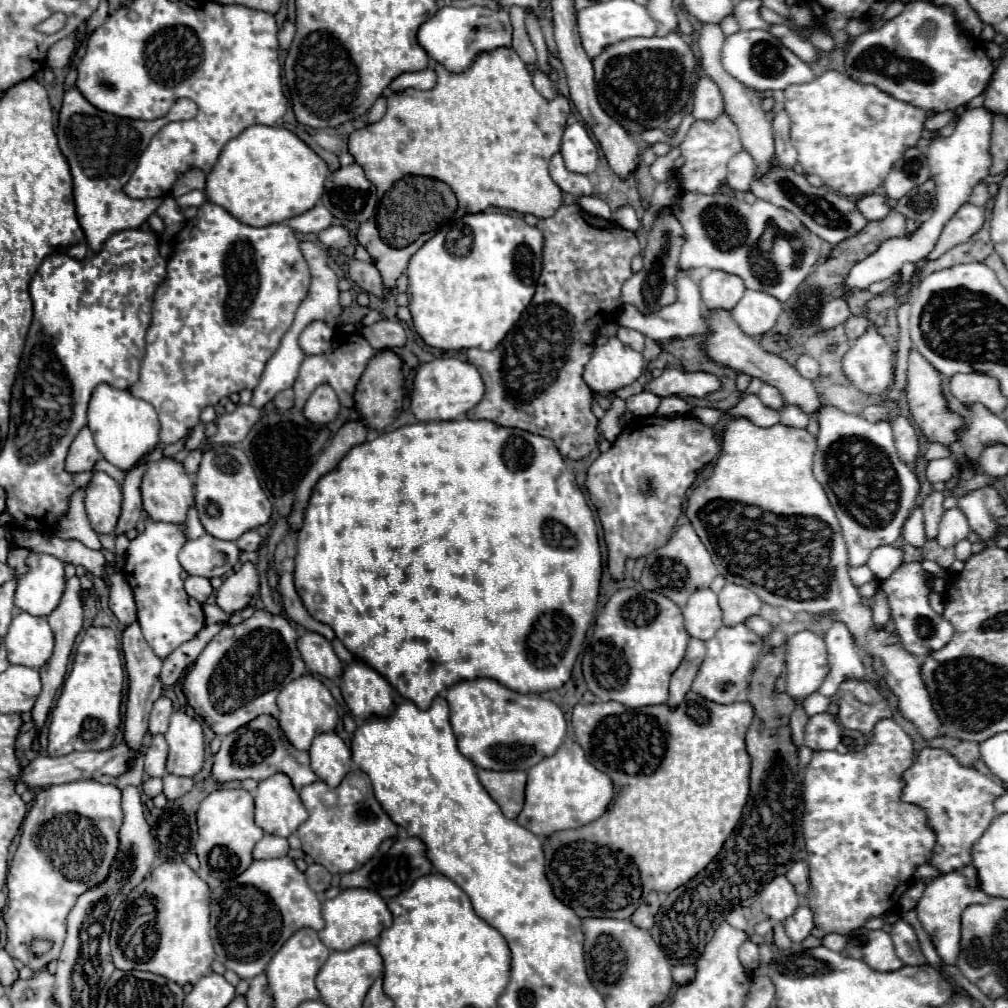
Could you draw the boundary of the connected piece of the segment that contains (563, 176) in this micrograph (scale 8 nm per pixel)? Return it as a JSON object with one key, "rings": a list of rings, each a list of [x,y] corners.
{"rings":[[[557,152],[553,158],[551,158],[551,164],[549,164],[549,174],[553,178],[553,182],[567,194],[581,194],[581,196],[593,196],[593,184],[589,182],[587,176],[583,174],[573,174],[565,168],[563,164],[563,158],[561,154]]]}

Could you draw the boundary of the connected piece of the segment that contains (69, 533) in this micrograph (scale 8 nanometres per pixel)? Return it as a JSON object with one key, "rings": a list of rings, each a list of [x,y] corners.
{"rings":[[[79,488],[75,492],[73,500],[71,500],[71,506],[69,506],[67,516],[57,526],[57,536],[59,538],[67,538],[67,540],[79,540],[87,548],[91,548],[91,550],[101,550],[99,536],[89,526],[85,508],[83,508],[83,496],[85,496],[85,490]]]}

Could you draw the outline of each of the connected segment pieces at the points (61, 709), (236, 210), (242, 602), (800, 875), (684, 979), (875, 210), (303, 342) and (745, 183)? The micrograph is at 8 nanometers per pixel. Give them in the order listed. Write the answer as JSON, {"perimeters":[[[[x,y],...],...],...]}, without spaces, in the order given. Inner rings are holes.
{"perimeters":[[[[91,626],[71,666],[71,672],[63,684],[57,706],[51,712],[49,724],[49,756],[65,756],[77,750],[105,750],[113,744],[121,724],[121,690],[123,690],[123,664],[119,654],[119,642],[111,628]]],[[[251,126],[233,138],[221,152],[213,172],[207,176],[207,198],[221,204],[243,224],[265,226],[281,224],[307,212],[321,200],[323,182],[329,174],[327,164],[303,140],[287,128]]],[[[247,562],[237,572],[225,578],[223,586],[215,592],[215,600],[223,612],[233,614],[247,608],[257,590],[259,590],[259,572],[251,562]]],[[[807,862],[793,864],[793,868],[785,876],[797,888],[797,894],[805,896],[809,892],[809,866],[807,866]]],[[[693,964],[673,966],[673,980],[675,980],[677,984],[687,984],[693,976],[695,976],[695,966],[693,966]]],[[[867,194],[867,196],[863,196],[863,198],[857,198],[855,204],[857,204],[857,210],[859,210],[867,220],[879,220],[879,218],[883,218],[883,216],[889,212],[889,208],[891,208],[891,204],[887,202],[887,198],[881,196],[881,194]]],[[[313,322],[301,332],[299,346],[305,354],[321,354],[331,348],[331,340],[333,328],[329,328],[325,322]]],[[[739,152],[739,154],[729,162],[727,184],[729,184],[735,192],[749,192],[753,176],[755,176],[753,158],[749,156],[749,152]]]]}

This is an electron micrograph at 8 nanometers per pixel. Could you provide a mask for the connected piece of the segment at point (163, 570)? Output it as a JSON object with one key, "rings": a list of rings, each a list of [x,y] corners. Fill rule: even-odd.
{"rings":[[[145,520],[145,530],[131,540],[127,550],[127,560],[123,576],[133,588],[137,602],[137,620],[141,624],[143,636],[159,658],[167,658],[177,646],[197,636],[203,628],[203,608],[193,600],[189,602],[187,592],[183,590],[181,564],[177,560],[179,550],[185,544],[185,526]]]}

